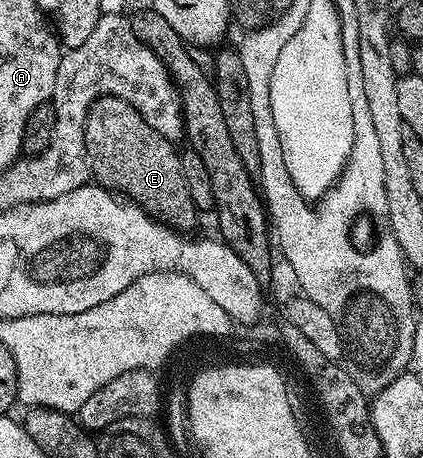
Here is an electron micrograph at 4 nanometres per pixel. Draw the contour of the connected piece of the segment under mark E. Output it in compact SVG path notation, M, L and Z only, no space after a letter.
M110 95L96 99L89 106L85 134L97 175L109 191L126 191L132 202L166 228L178 227L185 231L199 218L197 206L191 201L191 189L187 189L183 177L178 148L173 148L176 147L174 140L151 129L127 101Z

